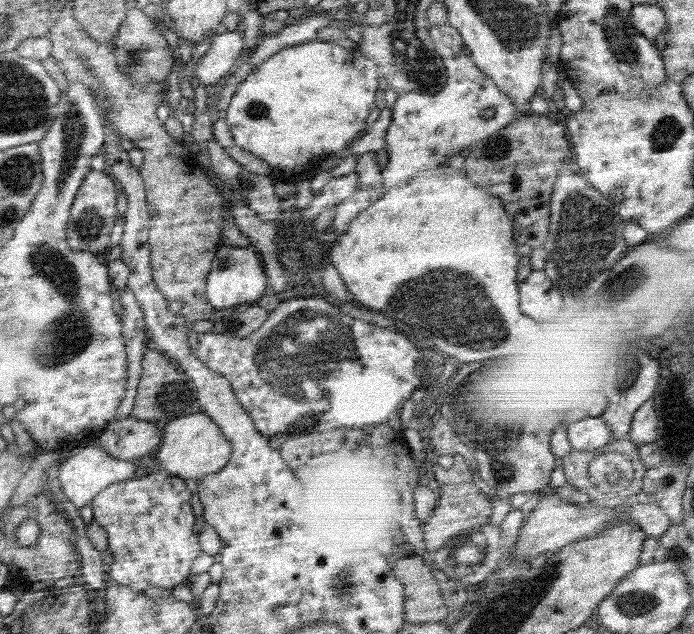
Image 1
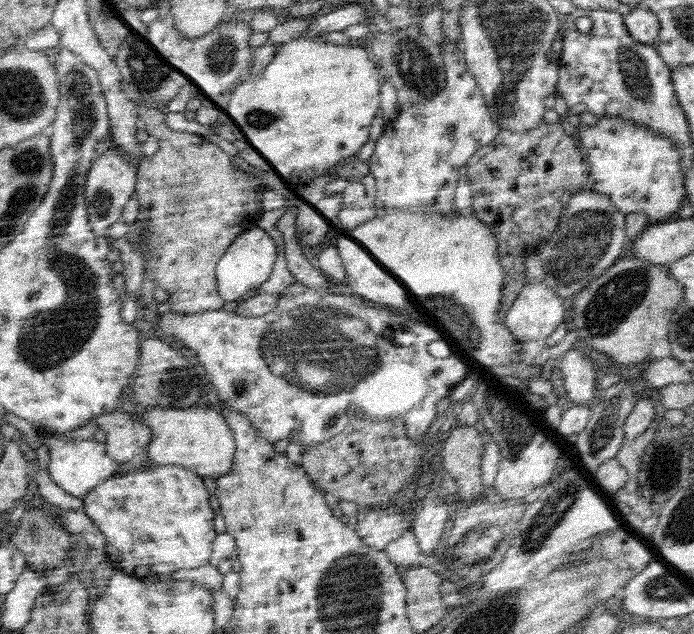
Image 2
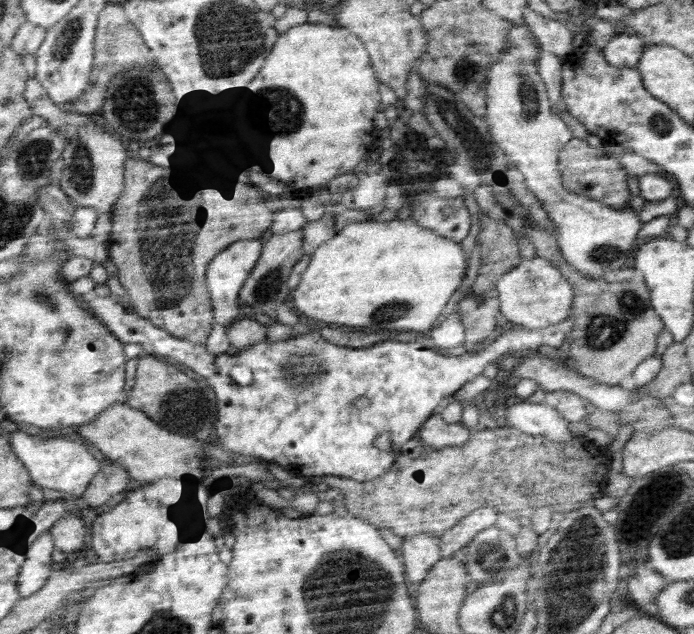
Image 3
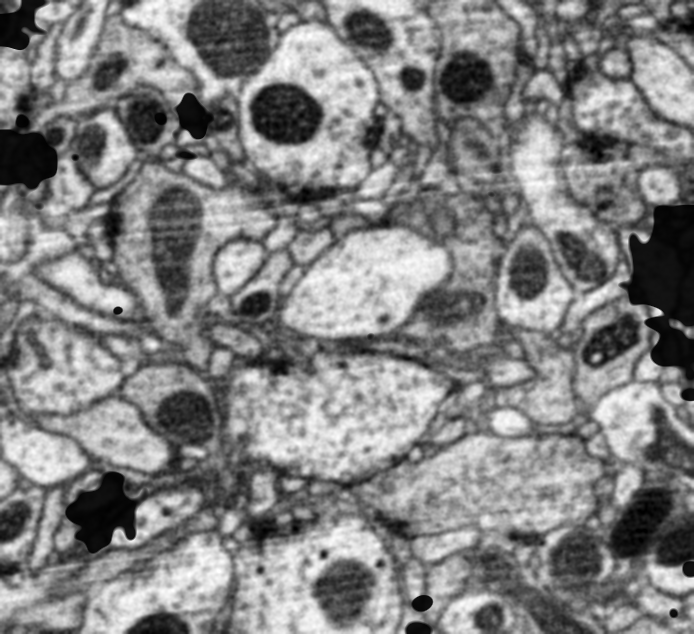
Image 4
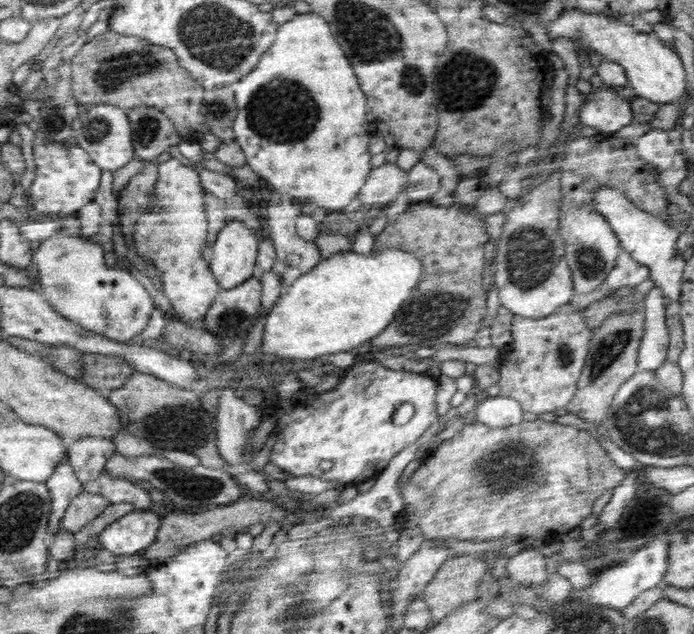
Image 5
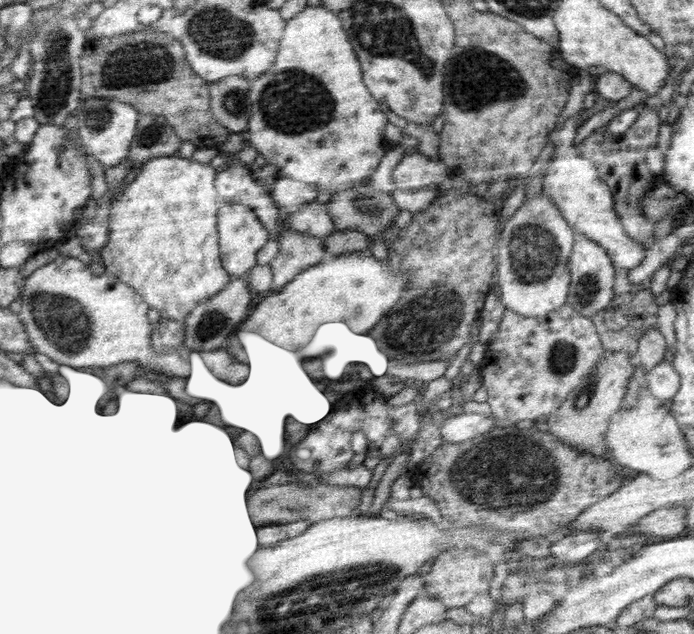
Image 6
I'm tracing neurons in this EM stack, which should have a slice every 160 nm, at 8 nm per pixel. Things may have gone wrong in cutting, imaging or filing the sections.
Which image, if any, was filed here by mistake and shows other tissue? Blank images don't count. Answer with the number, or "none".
none

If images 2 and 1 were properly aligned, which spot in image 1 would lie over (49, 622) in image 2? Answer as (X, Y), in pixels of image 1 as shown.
(43, 625)

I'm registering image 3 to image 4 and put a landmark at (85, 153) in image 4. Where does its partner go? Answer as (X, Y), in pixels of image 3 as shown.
(79, 154)

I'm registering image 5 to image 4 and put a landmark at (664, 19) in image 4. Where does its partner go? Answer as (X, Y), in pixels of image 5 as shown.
(662, 19)

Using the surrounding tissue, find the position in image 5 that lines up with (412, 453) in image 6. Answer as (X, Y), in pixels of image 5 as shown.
(421, 449)

